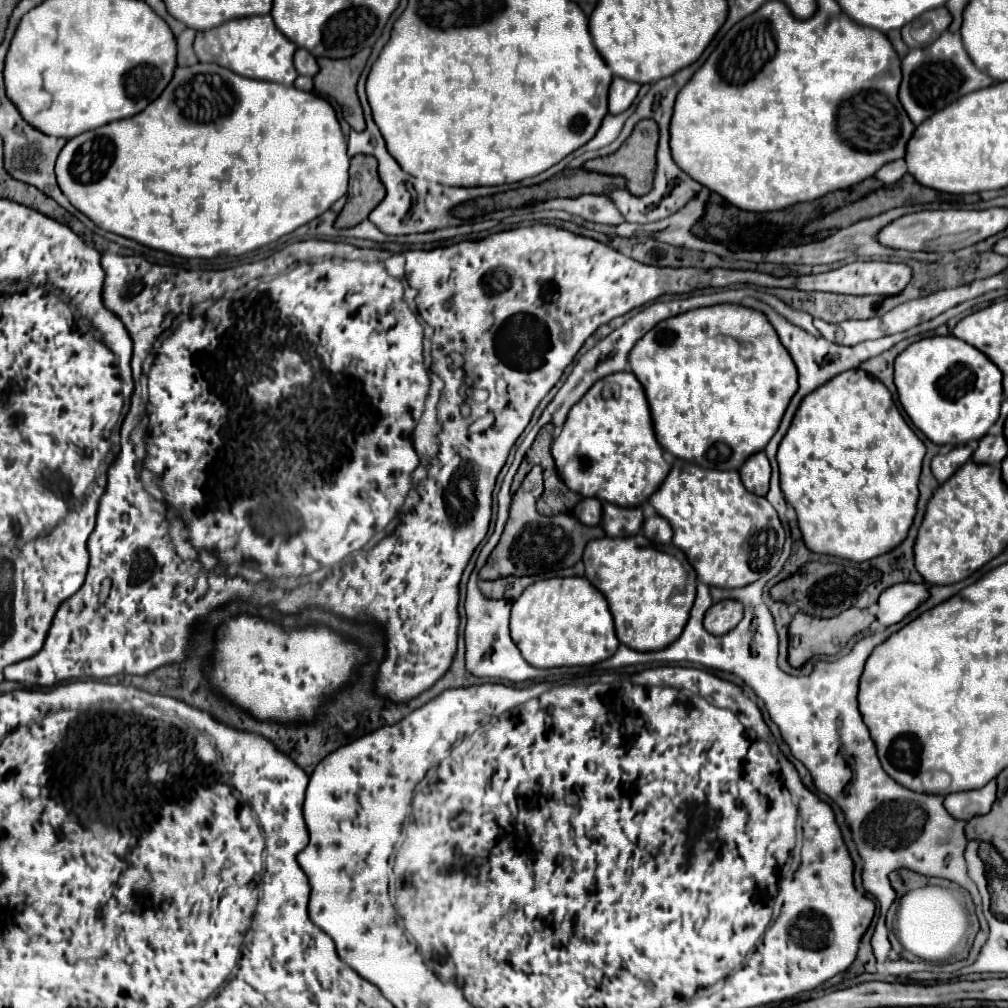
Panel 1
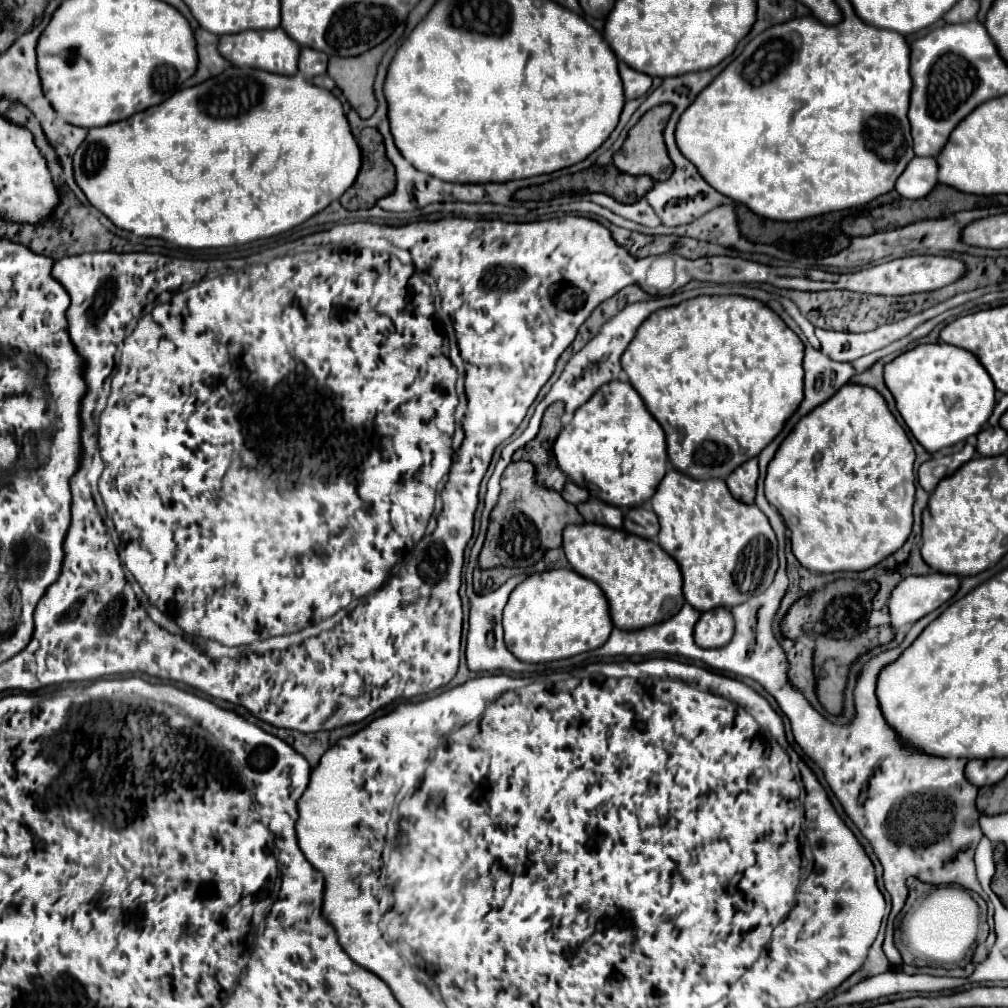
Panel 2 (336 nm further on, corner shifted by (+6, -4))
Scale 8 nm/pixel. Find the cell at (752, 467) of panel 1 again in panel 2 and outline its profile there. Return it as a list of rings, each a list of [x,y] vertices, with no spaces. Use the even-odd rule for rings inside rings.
[[[750,458],[726,478],[726,484],[734,498],[752,504],[756,496],[756,480],[758,480],[758,460]]]

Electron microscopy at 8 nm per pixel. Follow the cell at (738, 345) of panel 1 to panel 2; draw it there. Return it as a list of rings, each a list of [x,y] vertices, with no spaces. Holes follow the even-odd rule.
[[[698,296],[692,300],[680,302],[678,306],[662,308],[662,310],[654,312],[640,326],[634,342],[630,342],[630,346],[626,348],[626,354],[622,354],[622,368],[628,374],[628,380],[634,386],[634,390],[642,396],[650,414],[664,428],[668,458],[670,458],[672,466],[676,470],[680,470],[682,474],[696,478],[696,480],[710,480],[710,478],[726,480],[742,462],[760,454],[760,450],[782,430],[784,422],[792,416],[792,412],[802,402],[802,396],[804,396],[802,394],[802,386],[804,386],[802,358],[804,358],[804,344],[800,342],[800,338],[780,320],[778,314],[774,314],[760,300],[752,300],[752,298],[744,298],[744,296]]]

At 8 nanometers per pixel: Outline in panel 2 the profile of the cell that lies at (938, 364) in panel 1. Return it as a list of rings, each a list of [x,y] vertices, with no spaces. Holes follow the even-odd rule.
[[[944,342],[920,344],[896,356],[884,366],[884,380],[902,420],[930,454],[978,434],[996,404],[994,382],[978,358]]]

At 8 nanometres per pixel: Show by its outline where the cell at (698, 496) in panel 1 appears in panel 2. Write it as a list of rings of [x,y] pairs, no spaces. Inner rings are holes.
[[[672,468],[650,502],[660,520],[658,544],[678,562],[684,576],[684,598],[696,610],[738,606],[774,582],[776,534],[764,512],[756,504],[738,502],[724,480],[694,480]]]

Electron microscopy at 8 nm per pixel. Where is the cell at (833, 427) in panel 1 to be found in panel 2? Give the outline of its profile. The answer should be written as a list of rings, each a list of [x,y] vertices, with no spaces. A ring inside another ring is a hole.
[[[846,384],[842,386],[842,390],[838,390],[838,394],[834,394],[834,398],[830,398],[830,402],[822,402],[822,406],[816,406],[810,414],[806,414],[806,418],[802,418],[802,422],[798,422],[798,426],[794,426],[794,430],[786,436],[786,440],[780,444],[778,454],[774,456],[774,462],[770,462],[768,466],[768,476],[766,476],[766,498],[770,504],[774,504],[778,508],[778,512],[782,514],[786,526],[792,530],[792,552],[796,556],[796,560],[812,570],[812,572],[860,572],[860,570],[868,570],[872,566],[876,566],[880,560],[884,560],[886,556],[894,554],[910,536],[912,530],[912,504],[914,504],[914,448],[910,438],[906,436],[904,428],[896,422],[896,418],[892,416],[892,412],[886,406],[886,400],[870,386],[862,386],[862,384]]]

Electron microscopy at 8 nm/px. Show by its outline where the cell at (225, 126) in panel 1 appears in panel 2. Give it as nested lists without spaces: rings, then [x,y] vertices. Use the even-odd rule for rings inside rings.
[[[234,66],[226,68],[222,74],[198,86],[178,90],[166,102],[150,110],[138,112],[130,116],[128,120],[88,130],[86,140],[82,142],[82,146],[78,146],[74,154],[76,184],[86,194],[88,202],[94,208],[98,208],[106,218],[110,218],[116,228],[128,230],[136,236],[162,238],[182,248],[226,248],[226,246],[238,246],[238,244],[246,244],[260,238],[278,236],[306,222],[314,214],[322,212],[330,202],[338,200],[352,186],[352,182],[358,176],[358,170],[360,170],[360,148],[356,138],[350,132],[348,120],[344,116],[344,110],[338,98],[334,98],[328,90],[318,88],[310,84],[308,80],[304,80],[300,72],[294,76],[280,76],[280,74],[270,74],[256,68],[234,68]]]

